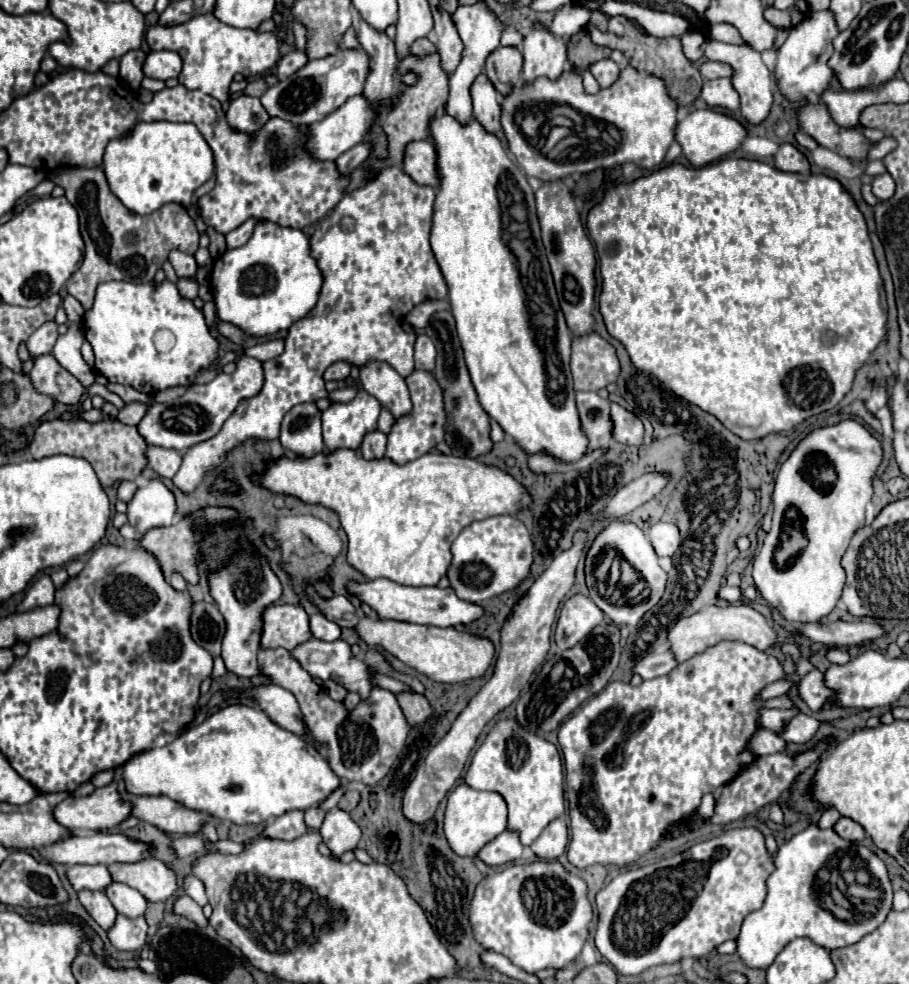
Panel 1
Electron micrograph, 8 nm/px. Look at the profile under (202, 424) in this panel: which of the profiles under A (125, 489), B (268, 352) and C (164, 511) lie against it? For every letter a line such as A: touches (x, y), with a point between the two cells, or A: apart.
A: apart
B: touches (252, 357)
C: apart

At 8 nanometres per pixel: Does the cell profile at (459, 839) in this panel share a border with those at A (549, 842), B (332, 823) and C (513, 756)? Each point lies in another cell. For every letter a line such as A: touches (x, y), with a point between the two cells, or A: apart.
A: apart
B: apart
C: touches (491, 791)

